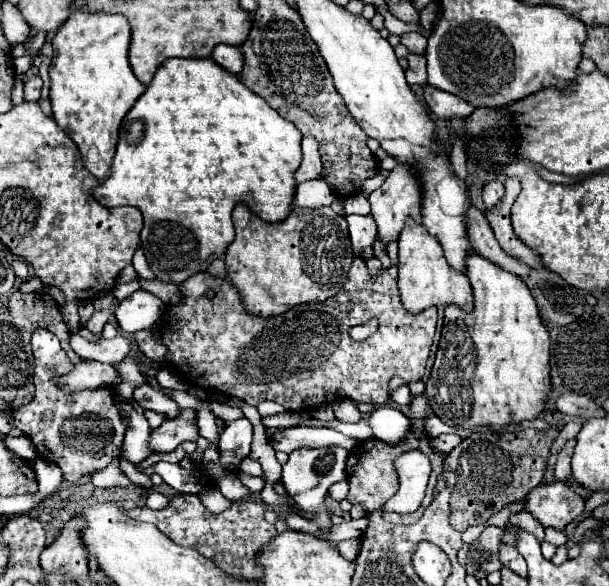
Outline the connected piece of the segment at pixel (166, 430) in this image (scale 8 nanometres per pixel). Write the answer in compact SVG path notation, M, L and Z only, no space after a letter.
M180 409L180 415L166 419L160 427L152 431L150 443L158 453L174 451L184 441L196 441L200 437L196 425L196 409Z

